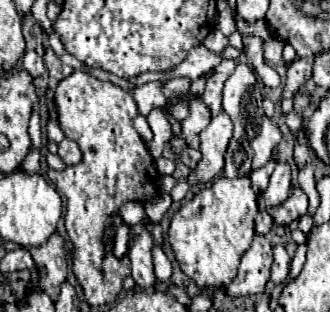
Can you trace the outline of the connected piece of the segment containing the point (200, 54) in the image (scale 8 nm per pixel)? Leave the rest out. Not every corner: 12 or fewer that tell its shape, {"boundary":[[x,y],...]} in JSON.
{"boundary":[[200,44],[170,72],[144,72],[130,82],[140,86],[154,80],[184,76],[196,80],[244,51],[228,46],[212,54]]}

